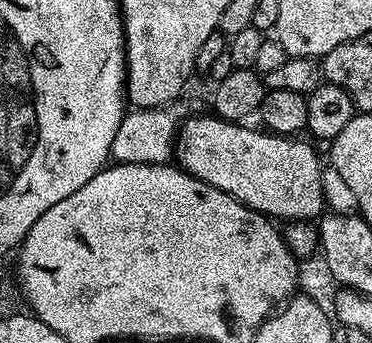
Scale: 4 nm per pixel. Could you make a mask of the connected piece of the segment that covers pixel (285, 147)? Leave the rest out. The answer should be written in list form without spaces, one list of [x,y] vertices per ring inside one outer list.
[[[208,114],[208,116],[191,116],[182,121],[179,125],[178,133],[175,137],[175,152],[177,153],[178,167],[184,172],[188,172],[190,176],[196,176],[199,180],[204,180],[209,186],[213,186],[217,190],[225,190],[225,194],[229,194],[233,198],[240,200],[245,206],[249,206],[255,212],[261,212],[268,218],[276,218],[280,216],[283,222],[311,222],[316,218],[324,215],[323,208],[323,164],[319,161],[319,156],[315,153],[316,145],[314,143],[306,144],[303,138],[292,138],[289,136],[277,136],[273,132],[260,130],[258,127],[247,128],[246,123],[236,122],[234,120],[222,120],[219,116]]]

